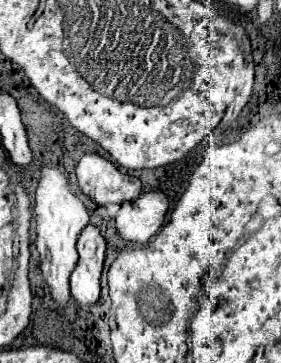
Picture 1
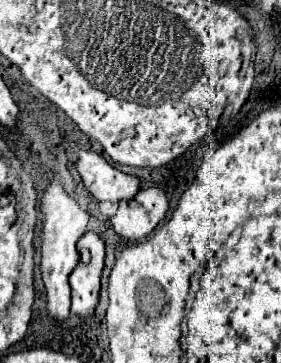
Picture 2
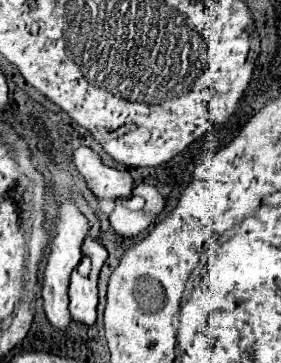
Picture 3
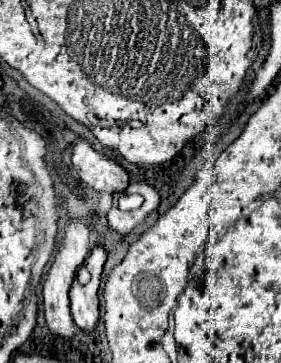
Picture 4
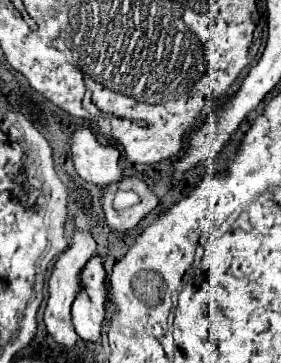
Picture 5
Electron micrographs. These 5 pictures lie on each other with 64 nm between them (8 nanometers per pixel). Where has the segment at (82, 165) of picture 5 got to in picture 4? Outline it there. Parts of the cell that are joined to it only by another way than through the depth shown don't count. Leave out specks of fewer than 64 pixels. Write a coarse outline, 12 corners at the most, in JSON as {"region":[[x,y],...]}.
{"region":[[78,140],[72,164],[96,192],[126,192],[128,172]]}

